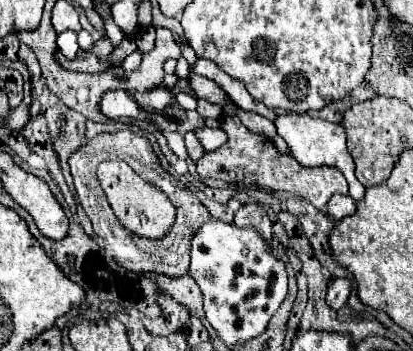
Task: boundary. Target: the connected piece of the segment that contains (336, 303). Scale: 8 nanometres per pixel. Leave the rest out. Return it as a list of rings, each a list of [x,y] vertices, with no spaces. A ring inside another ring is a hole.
[[[333,279],[333,283],[329,283],[329,289],[327,289],[327,305],[331,309],[341,309],[345,303],[347,303],[347,297],[349,297],[349,291],[351,291],[351,283],[349,279]]]

